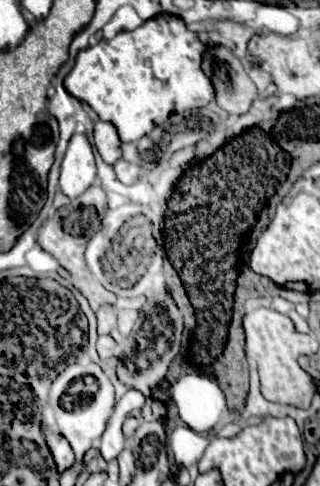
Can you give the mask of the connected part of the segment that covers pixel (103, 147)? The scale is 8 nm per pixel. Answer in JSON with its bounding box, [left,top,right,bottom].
[94,121,120,165]

